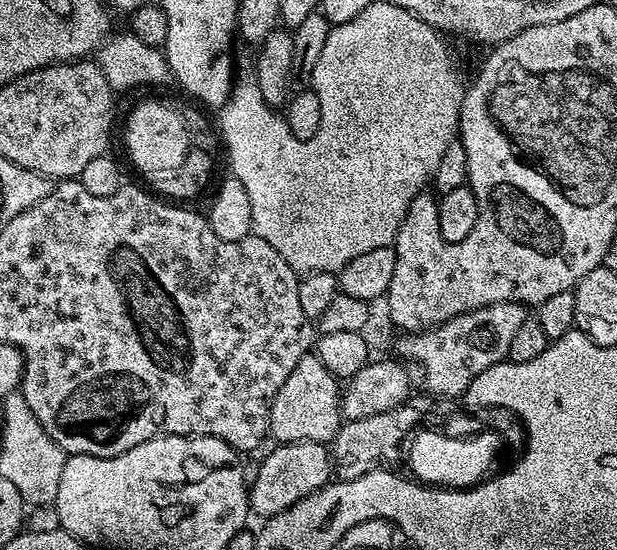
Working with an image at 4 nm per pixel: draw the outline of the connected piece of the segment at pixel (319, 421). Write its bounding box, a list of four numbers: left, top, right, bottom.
[269,354,343,445]

